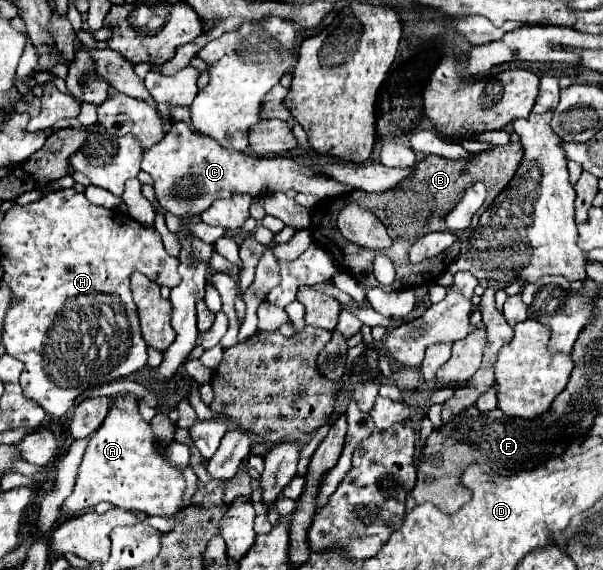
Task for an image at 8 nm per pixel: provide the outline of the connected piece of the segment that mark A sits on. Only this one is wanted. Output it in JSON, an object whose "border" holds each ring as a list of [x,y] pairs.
{"border":[[[117,396],[113,400],[107,418],[89,440],[73,494],[63,502],[63,508],[61,508],[65,514],[75,516],[75,514],[91,512],[99,502],[111,502],[113,506],[119,506],[123,510],[143,510],[149,516],[171,516],[179,510],[179,504],[185,492],[185,478],[179,470],[167,464],[167,458],[163,456],[163,448],[153,442],[151,426],[149,422],[141,420],[141,414],[135,408],[135,404],[137,404],[135,396]]]}

